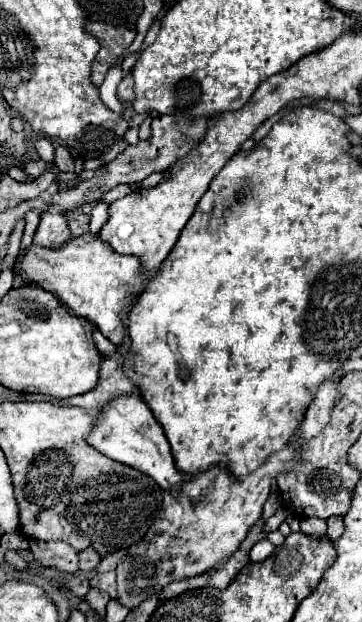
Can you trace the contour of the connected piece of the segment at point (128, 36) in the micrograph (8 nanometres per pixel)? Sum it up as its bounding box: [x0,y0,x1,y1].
[86,21,136,85]

